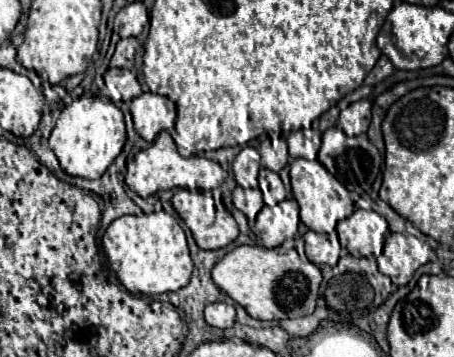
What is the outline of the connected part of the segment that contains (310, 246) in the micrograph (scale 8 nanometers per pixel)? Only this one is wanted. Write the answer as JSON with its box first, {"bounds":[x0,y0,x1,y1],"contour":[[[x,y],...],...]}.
{"bounds":[303,231,341,266],"contour":[[[307,231],[303,235],[304,249],[306,257],[309,261],[313,261],[315,265],[335,266],[341,255],[341,246],[336,233],[335,240],[331,241],[329,235],[323,233],[315,233],[315,231]]]}

